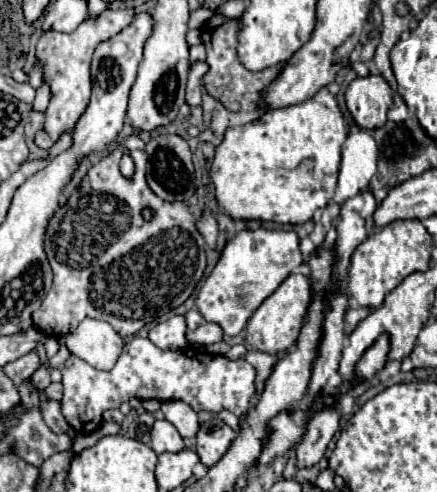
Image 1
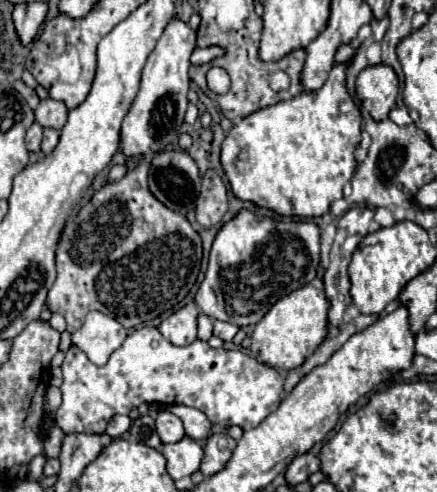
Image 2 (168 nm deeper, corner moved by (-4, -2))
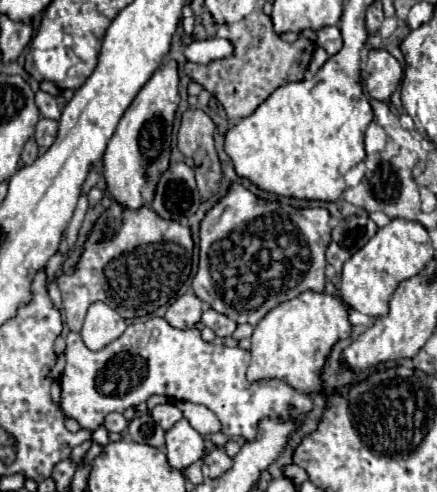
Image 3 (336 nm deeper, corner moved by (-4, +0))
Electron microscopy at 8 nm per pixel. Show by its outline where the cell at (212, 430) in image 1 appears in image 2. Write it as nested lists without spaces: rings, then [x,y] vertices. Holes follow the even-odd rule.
[[[212,434],[208,438],[208,444],[204,448],[204,458],[202,458],[202,466],[200,472],[204,476],[212,476],[216,472],[220,472],[232,458],[232,452],[236,448],[236,442],[230,434]]]

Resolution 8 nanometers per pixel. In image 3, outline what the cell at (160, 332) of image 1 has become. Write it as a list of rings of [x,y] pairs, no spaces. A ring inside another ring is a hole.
[[[184,294],[180,296],[168,310],[166,310],[166,320],[170,326],[178,328],[178,330],[186,330],[186,328],[192,328],[198,320],[200,320],[200,314],[202,314],[202,302],[192,294]]]

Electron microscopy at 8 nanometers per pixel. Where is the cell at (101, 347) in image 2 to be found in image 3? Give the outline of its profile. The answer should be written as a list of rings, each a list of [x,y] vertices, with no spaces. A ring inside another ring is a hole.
[[[96,302],[88,308],[80,334],[84,338],[84,344],[96,352],[114,342],[116,338],[120,338],[124,330],[126,330],[124,318],[104,302]]]

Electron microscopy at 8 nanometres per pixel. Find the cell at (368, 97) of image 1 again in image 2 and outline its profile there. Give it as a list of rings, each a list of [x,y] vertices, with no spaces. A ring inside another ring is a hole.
[[[376,64],[364,68],[356,78],[356,94],[362,108],[368,110],[374,120],[388,118],[388,112],[396,104],[398,84],[398,76],[390,66]]]

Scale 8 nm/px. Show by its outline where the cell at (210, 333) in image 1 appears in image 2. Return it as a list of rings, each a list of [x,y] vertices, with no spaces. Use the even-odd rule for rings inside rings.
[[[214,320],[214,336],[218,336],[224,342],[230,342],[234,338],[234,334],[238,332],[238,328],[230,322],[222,322],[222,320]]]

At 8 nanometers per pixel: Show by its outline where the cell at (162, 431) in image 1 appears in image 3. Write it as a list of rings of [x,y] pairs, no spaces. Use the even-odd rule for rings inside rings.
[[[172,402],[156,406],[150,414],[152,414],[152,418],[156,420],[156,424],[160,424],[162,430],[170,430],[170,428],[182,418],[182,412],[180,412]]]

